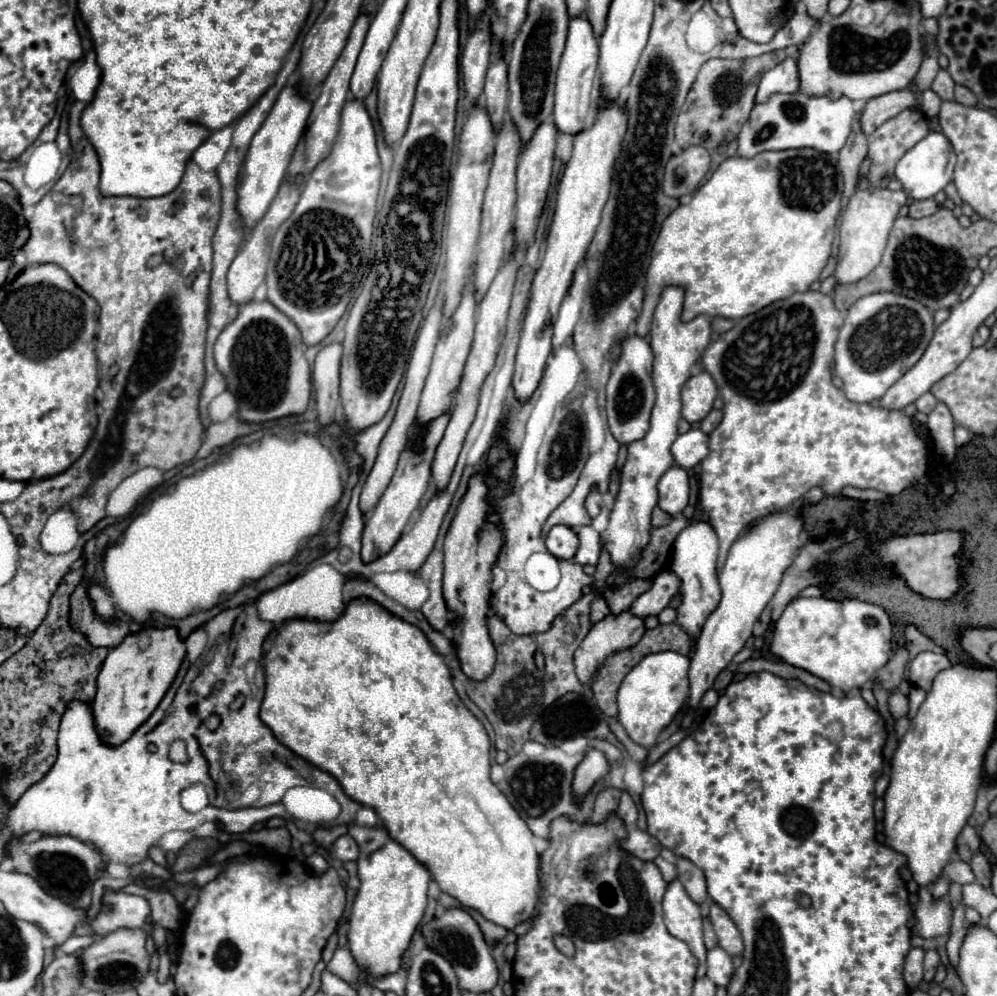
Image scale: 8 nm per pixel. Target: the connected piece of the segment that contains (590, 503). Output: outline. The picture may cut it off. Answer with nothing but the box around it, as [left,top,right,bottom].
[586,487,602,517]

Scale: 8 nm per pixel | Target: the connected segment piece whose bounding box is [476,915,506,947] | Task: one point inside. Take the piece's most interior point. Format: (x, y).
(494, 933)

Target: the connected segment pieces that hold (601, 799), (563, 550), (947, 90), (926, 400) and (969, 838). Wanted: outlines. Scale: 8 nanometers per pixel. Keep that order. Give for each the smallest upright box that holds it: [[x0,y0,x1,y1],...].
[[592,789,620,823],[546,525,578,559],[932,69,954,101],[916,393,938,413],[958,825,980,851]]

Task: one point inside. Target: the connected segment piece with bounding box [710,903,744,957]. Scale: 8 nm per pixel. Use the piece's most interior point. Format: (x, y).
(729, 937)

